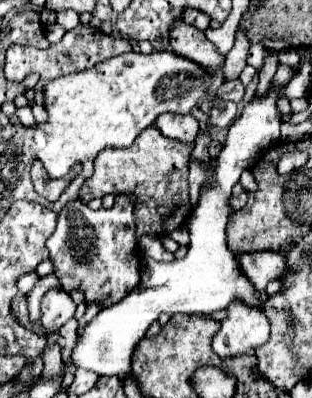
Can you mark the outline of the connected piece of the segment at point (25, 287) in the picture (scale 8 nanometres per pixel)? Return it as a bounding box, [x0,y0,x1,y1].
[16,271,39,294]

